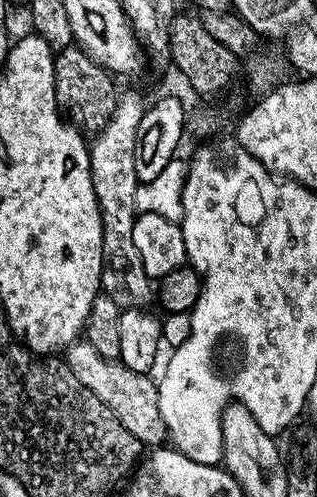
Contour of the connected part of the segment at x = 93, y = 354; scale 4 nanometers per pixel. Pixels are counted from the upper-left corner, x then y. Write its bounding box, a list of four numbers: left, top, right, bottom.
[65,342,169,446]

